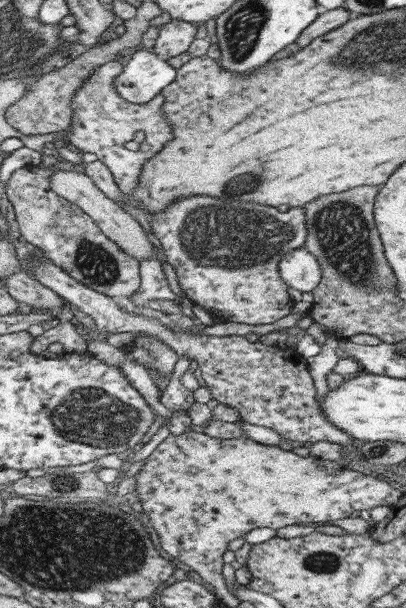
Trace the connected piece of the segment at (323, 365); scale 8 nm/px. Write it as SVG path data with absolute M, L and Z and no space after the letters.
M330 335L324 341L324 345L320 348L317 355L306 358L310 376L314 377L314 386L318 390L316 400L322 399L328 395L328 382L326 382L327 374L332 370L338 360L335 352L339 347L343 347L343 340Z

